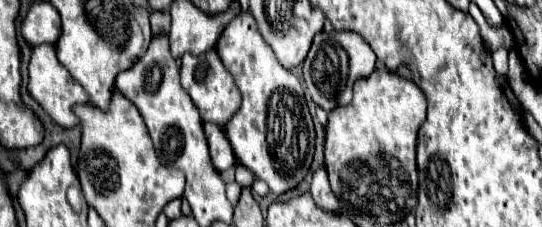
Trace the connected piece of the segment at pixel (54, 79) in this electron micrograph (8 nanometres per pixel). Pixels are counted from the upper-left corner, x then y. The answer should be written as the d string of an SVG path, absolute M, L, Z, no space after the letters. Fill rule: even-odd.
M44 43L44 45L36 45L32 49L32 59L28 65L30 71L30 83L28 83L28 93L32 95L32 99L48 113L48 117L58 123L60 127L74 127L78 125L78 117L72 113L72 105L76 103L88 103L88 95L86 91L70 77L70 73L60 65L56 51L52 45ZM72 79L72 85L70 85Z

